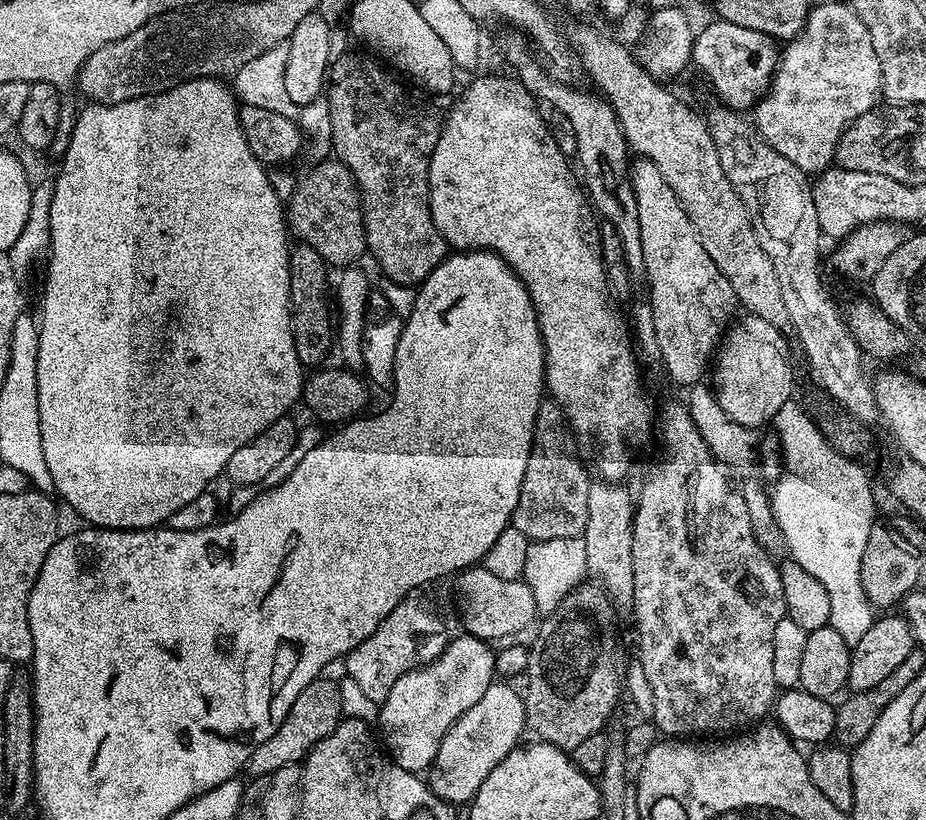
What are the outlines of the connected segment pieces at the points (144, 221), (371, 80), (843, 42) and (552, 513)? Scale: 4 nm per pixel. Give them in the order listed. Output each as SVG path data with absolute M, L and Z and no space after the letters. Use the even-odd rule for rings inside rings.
M205 78L205 79L203 79L203 80L187 80L187 81L186 81L186 82L185 82L185 83L184 83L184 84L179 84L179 85L178 85L178 86L174 86L174 87L173 87L173 88L171 88L171 89L170 89L170 90L166 90L166 91L165 91L165 92L159 92L159 93L158 93L158 95L157 95L157 96L143 96L143 97L142 97L142 98L134 98L134 99L133 99L133 100L127 100L127 101L126 101L126 102L118 102L118 103L117 103L117 104L93 104L93 103L91 103L91 102L88 102L88 103L85 103L85 104L84 104L84 105L83 105L83 106L84 106L84 107L85 107L85 108L84 108L84 109L82 109L82 108L80 108L80 109L79 109L79 111L77 111L77 113L76 113L76 125L75 125L75 126L74 126L74 130L73 130L73 134L72 134L72 135L70 135L70 142L69 142L69 146L68 146L68 147L67 147L67 148L66 148L66 150L65 150L65 152L64 152L64 154L63 154L63 156L61 156L61 157L59 157L59 160L58 160L58 164L60 164L60 173L58 173L58 174L57 174L57 176L56 176L56 180L55 180L55 179L53 179L53 180L52 180L52 181L51 181L51 185L52 185L52 201L51 201L51 202L50 202L50 224L49 224L49 226L48 226L48 246L47 246L47 252L46 252L46 260L47 260L47 256L48 256L48 273L46 273L46 274L45 274L45 276L44 276L44 305L42 305L42 306L41 306L41 308L40 308L40 316L39 316L39 315L38 315L38 327L39 327L39 330L40 330L40 337L39 337L39 338L38 338L38 418L39 418L39 419L40 419L40 425L41 425L41 426L42 426L42 454L46 454L46 467L47 467L47 468L49 468L49 470L50 470L50 478L54 478L54 486L55 486L55 487L56 487L56 490L55 490L55 495L56 495L56 496L57 496L57 497L59 497L59 499L60 499L60 500L61 500L61 501L63 501L63 500L62 500L62 499L64 499L64 500L65 500L65 502L66 502L66 503L68 503L68 504L69 504L69 506L70 506L70 507L72 507L72 508L73 508L73 510L74 510L74 511L76 511L76 512L77 512L77 514L78 514L78 515L80 515L80 516L81 516L81 518L82 518L82 519L84 519L84 522L87 522L87 523L88 523L88 524L89 524L89 525L92 525L92 526L95 526L95 527L98 527L98 528L114 528L114 529L117 529L117 530L139 530L139 529L141 529L141 528L155 528L155 527L157 527L157 526L160 526L160 525L163 525L163 524L164 524L164 523L165 523L165 522L168 522L168 521L169 521L169 520L170 520L170 518L171 518L171 516L172 516L172 515L173 515L173 514L174 514L174 512L175 512L175 511L176 511L176 510L179 510L179 509L181 509L181 508L182 508L182 506L185 506L185 505L186 505L186 503L188 503L188 502L192 502L192 501L194 501L194 498L198 498L198 496L199 496L199 495L200 495L200 494L202 494L202 493L203 493L203 492L206 492L206 491L209 491L209 489L211 489L211 488L212 488L212 487L213 487L213 485L211 485L211 484L212 484L212 480L216 480L216 479L218 479L218 478L219 478L219 476L222 476L222 473L223 473L223 472L224 472L224 471L225 471L225 469L227 469L227 466L228 466L228 463L229 463L229 462L230 462L230 454L234 454L234 450L238 450L238 446L246 446L246 442L250 442L250 438L254 438L254 437L255 437L255 436L257 436L257 435L258 435L258 434L262 434L262 430L266 430L266 426L270 426L270 425L271 425L271 424L272 424L272 423L273 423L273 422L275 422L275 421L276 421L276 420L283 420L283 419L285 419L285 417L287 417L287 416L288 416L288 415L289 415L289 413L291 413L291 412L288 412L288 411L290 411L290 410L291 410L291 408L292 408L292 407L294 407L294 406L295 406L295 404L298 404L298 401L299 401L299 400L300 400L300 399L301 399L301 396L302 396L302 393L303 393L303 391L304 391L304 382L305 382L305 379L306 379L306 376L305 376L305 373L304 373L304 372L303 372L303 371L302 371L302 365L301 365L301 363L300 363L300 359L299 359L299 358L298 358L298 354L297 354L297 353L296 353L296 351L295 351L295 350L294 350L294 338L293 338L293 337L292 337L292 306L291 306L291 304L289 304L289 302L288 302L288 299L289 299L289 298L290 298L290 270L289 270L289 269L288 269L288 253L289 253L289 251L290 251L290 232L289 232L289 229L288 229L288 228L287 228L287 227L286 227L286 208L285 208L285 205L284 205L284 204L283 204L283 203L282 203L282 202L281 202L281 200L280 200L280 199L279 199L279 198L278 198L278 194L274 194L274 186L270 186L270 182L269 182L269 181L268 181L268 174L267 174L267 171L266 171L266 168L265 168L265 165L264 165L264 164L262 164L262 163L260 163L260 161L259 161L259 160L258 160L258 158L256 158L256 157L255 157L255 156L254 156L254 154L252 154L252 153L251 153L251 152L250 152L250 147L249 147L249 146L248 146L248 145L247 145L247 142L246 142L246 138L245 138L245 137L244 137L244 136L243 136L243 130L242 130L242 126L241 126L241 125L240 125L240 122L239 122L239 111L238 111L238 100L237 100L237 98L236 98L236 96L235 96L235 95L234 95L234 92L233 92L233 89L232 89L232 88L231 88L231 87L229 87L229 85L228 85L228 84L227 84L227 83L225 83L225 81L224 81L224 80L223 80L223 79L220 79L220 78Z
M356 52L339 56L331 61L330 83L326 88L332 127L331 151L335 159L341 160L352 172L360 187L360 203L364 205L364 237L370 256L376 259L387 279L419 286L450 252L450 245L442 238L438 226L434 226L425 179L428 155L436 139L436 119L424 108L410 106L408 97L393 83L393 73L379 59L371 55L359 56Z
M851 3L844 4L820 4L811 9L808 14L808 21L802 31L792 40L787 41L783 45L782 51L778 56L776 65L776 73L772 75L772 82L767 92L760 97L755 105L754 123L756 131L760 137L776 150L778 154L782 154L782 158L788 158L790 162L794 162L794 166L798 166L804 172L809 174L819 174L829 167L835 161L836 147L840 141L840 136L844 133L850 124L853 124L862 114L869 112L871 108L877 107L878 101L881 99L882 93L882 66L878 62L878 54L874 54L874 42L870 38L870 30L866 30L866 25L863 24L862 18L858 18L858 14L852 9Z
M545 398L538 410L530 458L526 462L526 478L522 478L522 490L518 494L518 506L511 523L511 527L526 534L530 542L584 535L593 481L576 453L576 443L577 437L569 428L564 411L555 400Z

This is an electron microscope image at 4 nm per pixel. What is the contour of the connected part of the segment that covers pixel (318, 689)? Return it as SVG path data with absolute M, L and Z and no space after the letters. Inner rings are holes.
M327 678L310 682L310 686L306 686L306 690L298 694L298 698L294 698L294 706L290 706L290 714L286 714L282 726L278 726L278 730L274 730L274 734L266 738L266 742L262 742L252 751L246 765L247 775L268 778L280 768L303 761L315 744L322 742L326 734L330 734L340 725L341 719L339 687L335 683L331 684Z

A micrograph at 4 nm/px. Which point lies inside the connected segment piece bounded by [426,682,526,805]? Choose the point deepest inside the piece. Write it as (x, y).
(479, 739)

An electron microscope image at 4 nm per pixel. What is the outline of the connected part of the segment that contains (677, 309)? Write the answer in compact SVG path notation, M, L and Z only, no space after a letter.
M640 158L631 165L630 175L634 198L638 202L638 226L642 230L642 258L646 289L648 288L646 296L654 310L654 330L660 347L659 359L664 360L664 368L674 383L684 384L683 386L698 384L705 379L704 371L707 368L709 371L710 361L726 329L733 323L732 311L737 311L738 308L736 295L718 266L710 262L710 254L702 250L700 236L694 230L686 210L682 210L682 202L678 202L674 190L666 186L662 170L658 170L654 162Z

